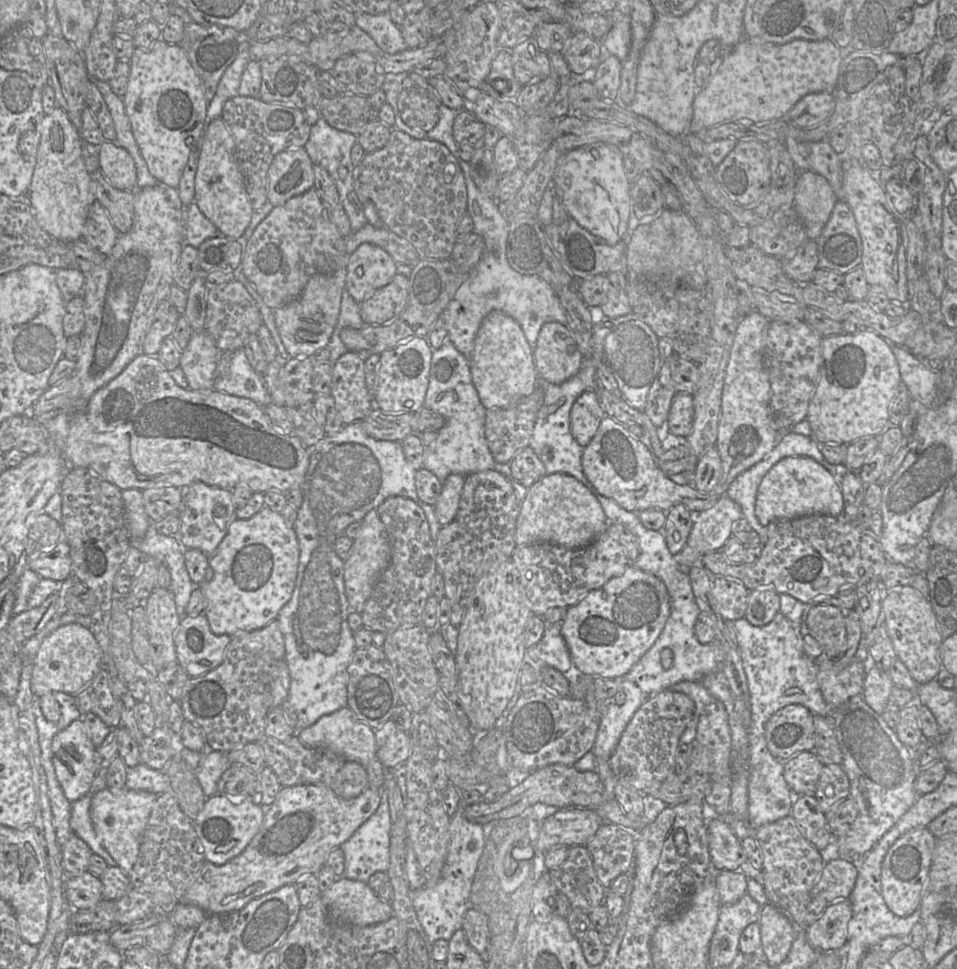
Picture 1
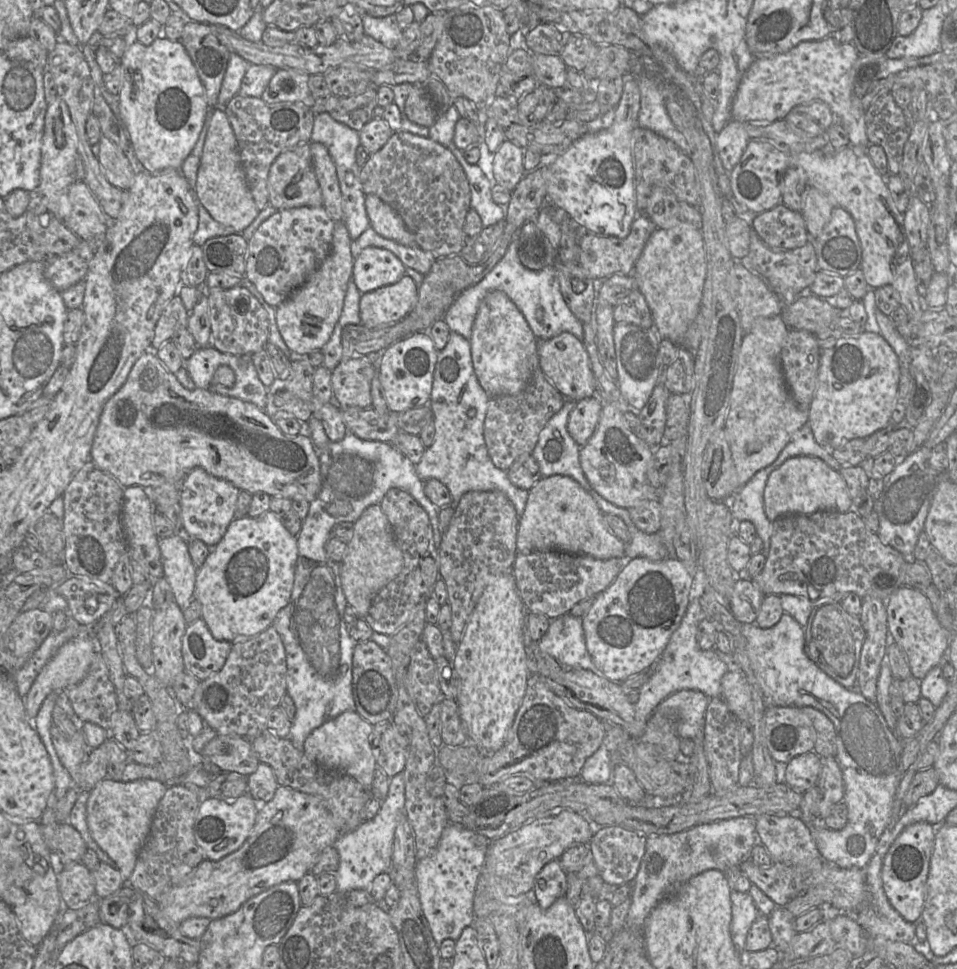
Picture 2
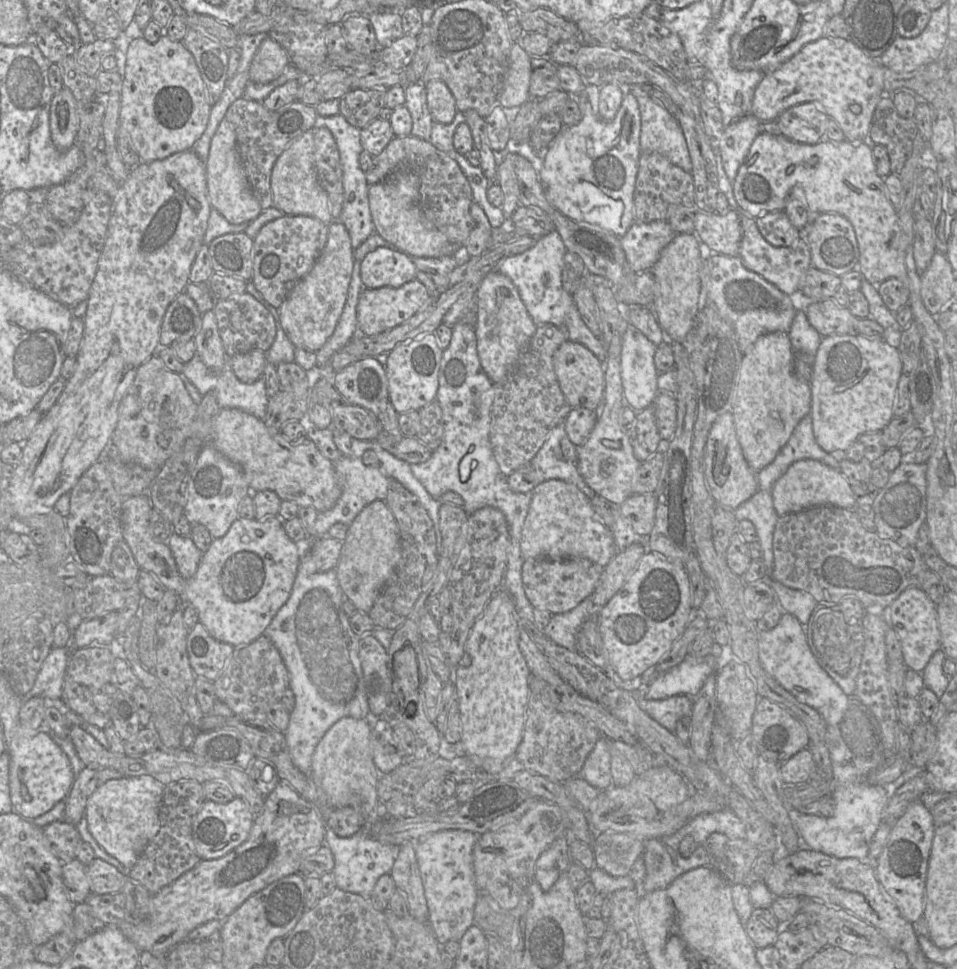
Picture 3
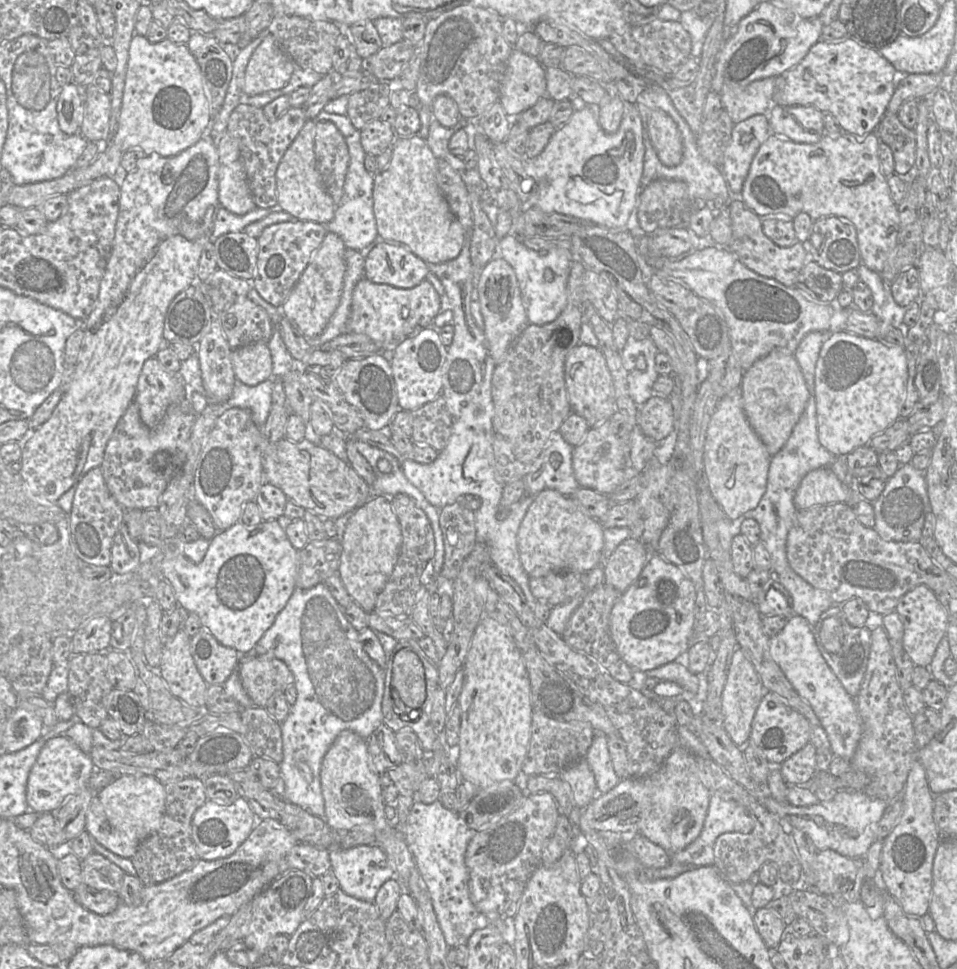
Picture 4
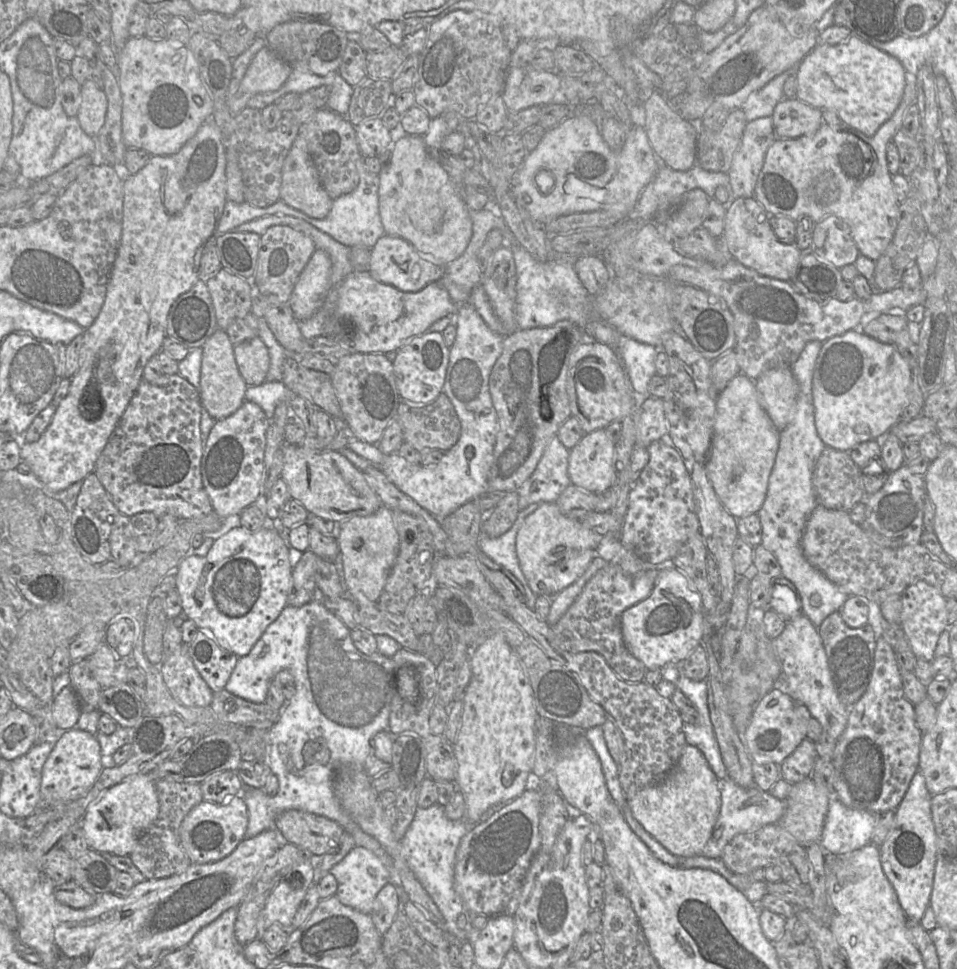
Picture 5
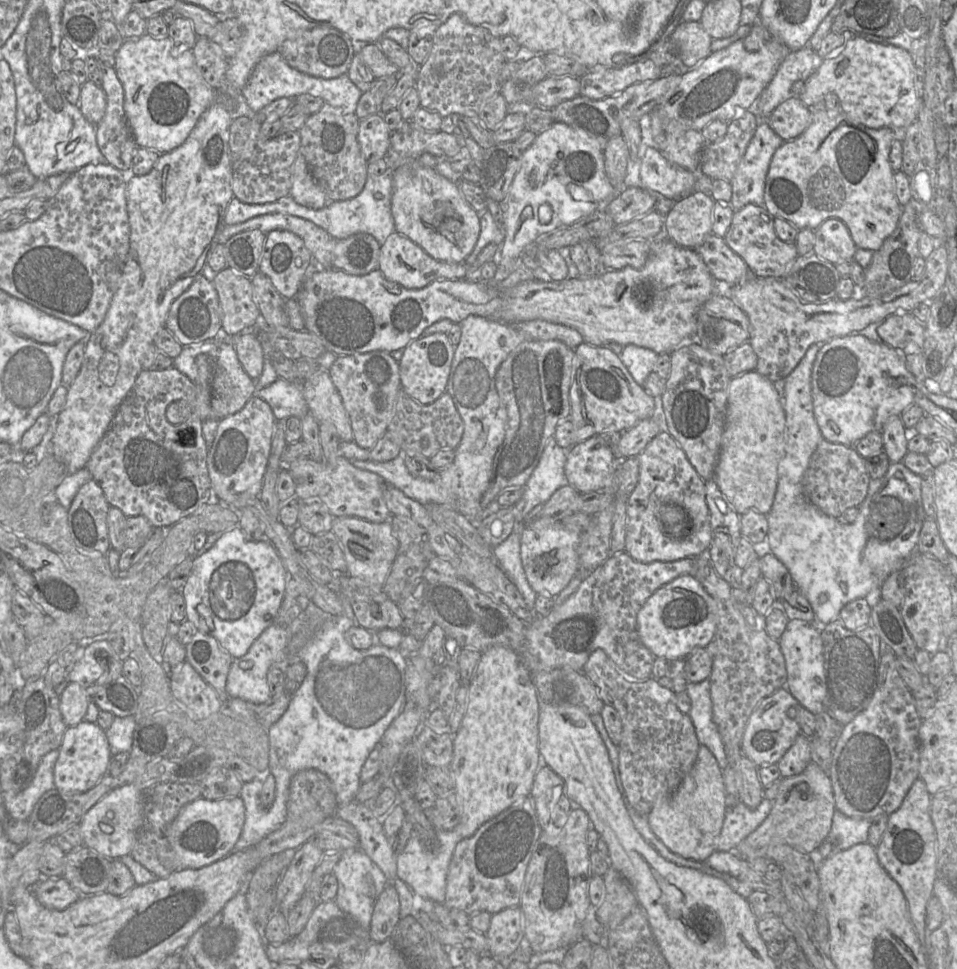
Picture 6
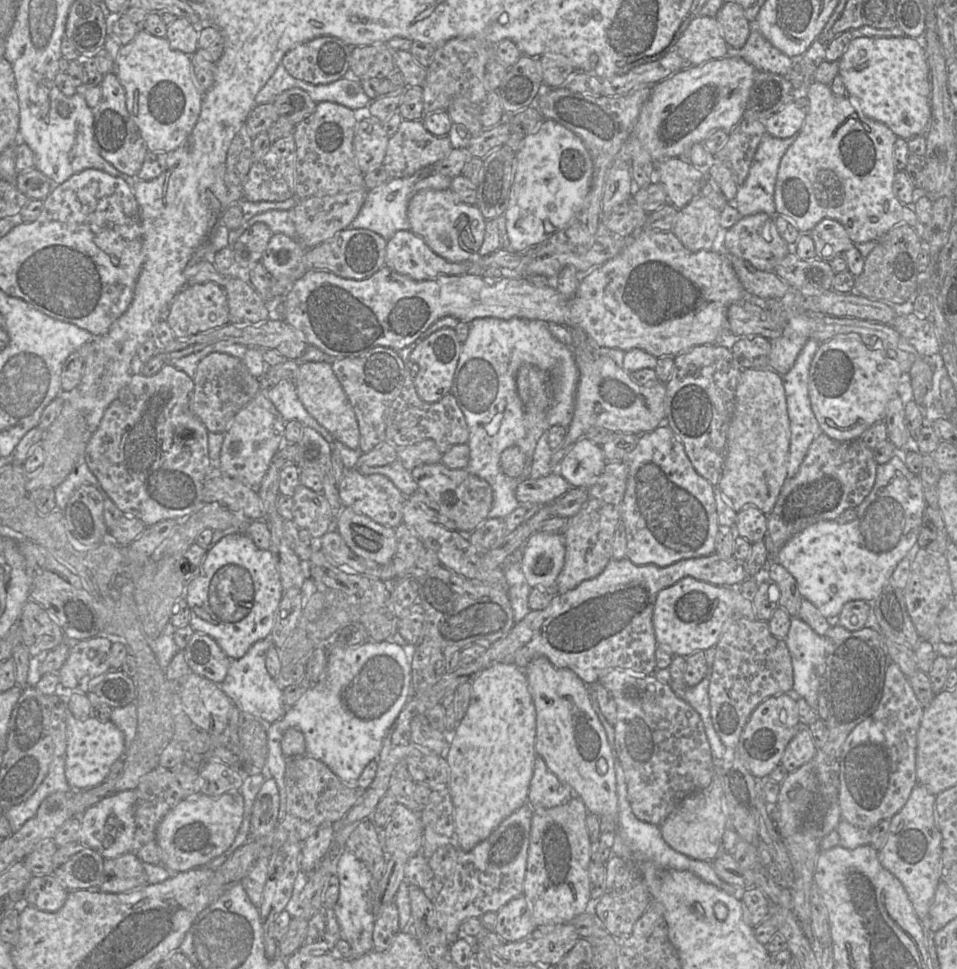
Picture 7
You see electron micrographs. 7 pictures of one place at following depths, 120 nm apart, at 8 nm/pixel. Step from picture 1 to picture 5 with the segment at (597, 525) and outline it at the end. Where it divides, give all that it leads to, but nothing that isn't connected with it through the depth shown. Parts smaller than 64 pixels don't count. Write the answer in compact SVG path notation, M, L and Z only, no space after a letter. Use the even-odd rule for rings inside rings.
M545 502L530 514L521 526L516 538L516 551L521 569L537 596L553 597L575 582L597 555L602 536L585 526L578 519L565 516L556 502Z

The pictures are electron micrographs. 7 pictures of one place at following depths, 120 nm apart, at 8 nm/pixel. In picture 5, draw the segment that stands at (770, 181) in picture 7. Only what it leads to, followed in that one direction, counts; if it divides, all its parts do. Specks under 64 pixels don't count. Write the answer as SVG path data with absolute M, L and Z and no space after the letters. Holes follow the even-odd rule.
M772 117L757 118L747 123L728 171L735 199L754 197L767 150L777 138Z

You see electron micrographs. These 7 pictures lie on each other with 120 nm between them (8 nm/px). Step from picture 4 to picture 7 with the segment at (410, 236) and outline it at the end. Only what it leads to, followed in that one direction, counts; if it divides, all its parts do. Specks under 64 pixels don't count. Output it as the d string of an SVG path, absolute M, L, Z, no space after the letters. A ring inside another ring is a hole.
M424 189L409 201L407 216L410 231L420 236L430 249L449 262L469 262L480 249L485 234L486 219L475 205L460 201L450 190Z

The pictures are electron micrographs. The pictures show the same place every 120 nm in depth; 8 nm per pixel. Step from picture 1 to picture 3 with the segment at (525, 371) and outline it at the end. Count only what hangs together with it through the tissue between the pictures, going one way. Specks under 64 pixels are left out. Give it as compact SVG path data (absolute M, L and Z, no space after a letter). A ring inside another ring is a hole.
M495 269L489 272L476 293L474 331L481 367L494 385L512 372L527 351L536 328L512 280Z

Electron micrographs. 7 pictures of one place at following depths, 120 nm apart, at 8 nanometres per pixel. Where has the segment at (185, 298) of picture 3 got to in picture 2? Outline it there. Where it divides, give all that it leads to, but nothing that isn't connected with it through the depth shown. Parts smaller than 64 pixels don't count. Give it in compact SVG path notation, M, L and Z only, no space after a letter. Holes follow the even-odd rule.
M175 295L166 304L156 323L151 347L158 350L163 343L172 339L177 330L187 327L189 314L182 299Z

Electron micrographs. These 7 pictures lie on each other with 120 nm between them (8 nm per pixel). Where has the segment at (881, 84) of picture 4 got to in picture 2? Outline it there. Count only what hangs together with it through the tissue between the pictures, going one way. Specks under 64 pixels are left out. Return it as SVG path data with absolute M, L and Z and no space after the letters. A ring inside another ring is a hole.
M832 36L802 41L787 52L755 57L743 74L732 104L732 120L775 121L784 119L795 106L819 100L825 102L837 122L846 130L851 147L867 150L865 110L853 93L853 65L859 52L852 43L837 42Z

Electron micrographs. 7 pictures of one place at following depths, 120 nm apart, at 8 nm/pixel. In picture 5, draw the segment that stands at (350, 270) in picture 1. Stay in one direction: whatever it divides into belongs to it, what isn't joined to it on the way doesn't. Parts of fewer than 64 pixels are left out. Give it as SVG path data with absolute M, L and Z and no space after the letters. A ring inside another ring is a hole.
M384 234L371 248L368 270L384 284L403 292L417 292L429 283L438 282L445 276L445 266L427 260L405 239Z

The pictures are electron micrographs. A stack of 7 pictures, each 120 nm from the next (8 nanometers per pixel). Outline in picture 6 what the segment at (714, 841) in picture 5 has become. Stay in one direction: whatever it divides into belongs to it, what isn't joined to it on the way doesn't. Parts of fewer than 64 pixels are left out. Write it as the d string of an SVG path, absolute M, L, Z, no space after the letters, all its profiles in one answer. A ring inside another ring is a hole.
M762 799L757 808L749 808L742 801L727 808L720 834L715 839L715 849L735 851L737 845L755 831L768 817L773 801Z

